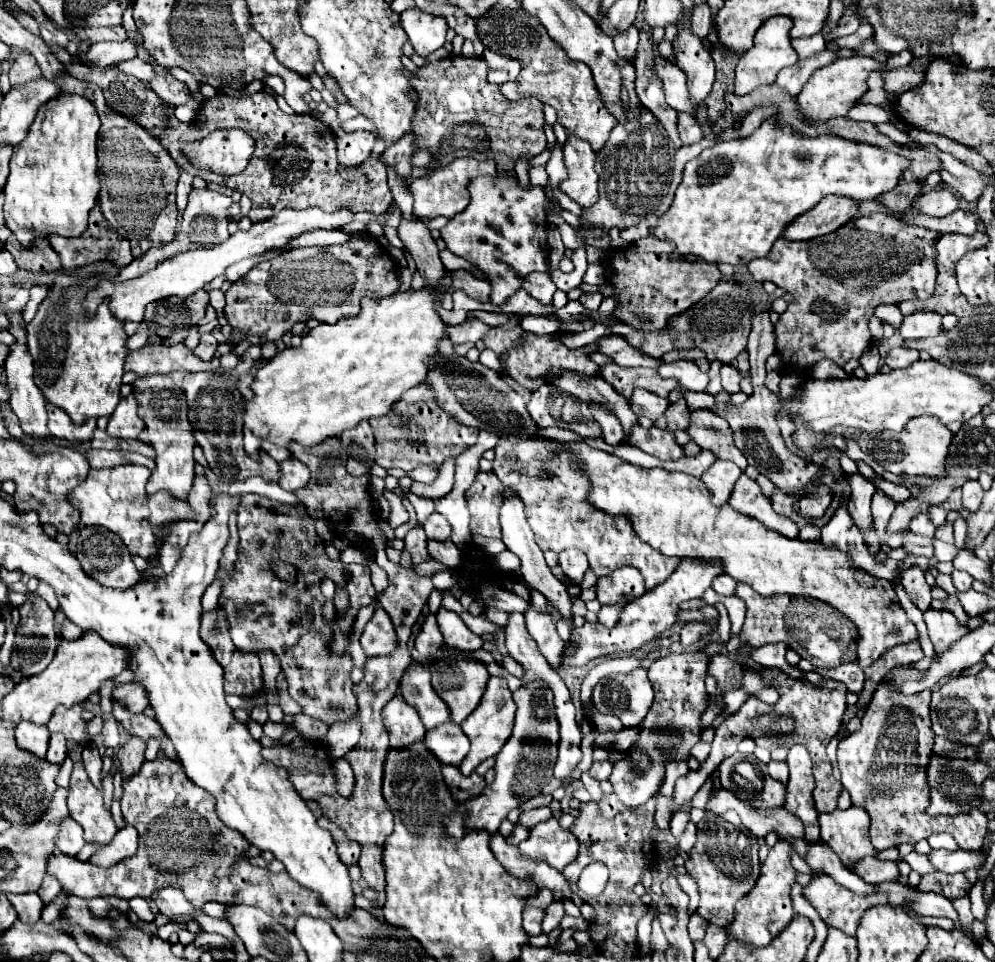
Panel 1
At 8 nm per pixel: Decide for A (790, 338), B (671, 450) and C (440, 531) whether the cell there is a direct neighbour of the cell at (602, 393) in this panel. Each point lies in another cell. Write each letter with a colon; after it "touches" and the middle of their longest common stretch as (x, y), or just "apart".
A: apart
B: touches (630, 431)
C: apart

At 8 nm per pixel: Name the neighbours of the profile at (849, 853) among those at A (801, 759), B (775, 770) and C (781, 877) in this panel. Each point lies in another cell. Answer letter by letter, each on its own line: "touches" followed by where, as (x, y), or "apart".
A: touches (819, 828)
B: apart
C: apart

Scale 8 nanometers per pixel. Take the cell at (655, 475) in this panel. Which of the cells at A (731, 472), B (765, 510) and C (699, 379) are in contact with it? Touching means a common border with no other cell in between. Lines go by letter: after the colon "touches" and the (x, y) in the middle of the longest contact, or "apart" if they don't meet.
A: touches (710, 495)
B: touches (761, 522)
C: apart

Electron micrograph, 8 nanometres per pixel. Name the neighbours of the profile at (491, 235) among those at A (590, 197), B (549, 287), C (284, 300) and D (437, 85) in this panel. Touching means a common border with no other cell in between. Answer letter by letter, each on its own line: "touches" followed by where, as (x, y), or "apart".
A: apart
B: touches (529, 273)
C: apart
D: touches (506, 173)

